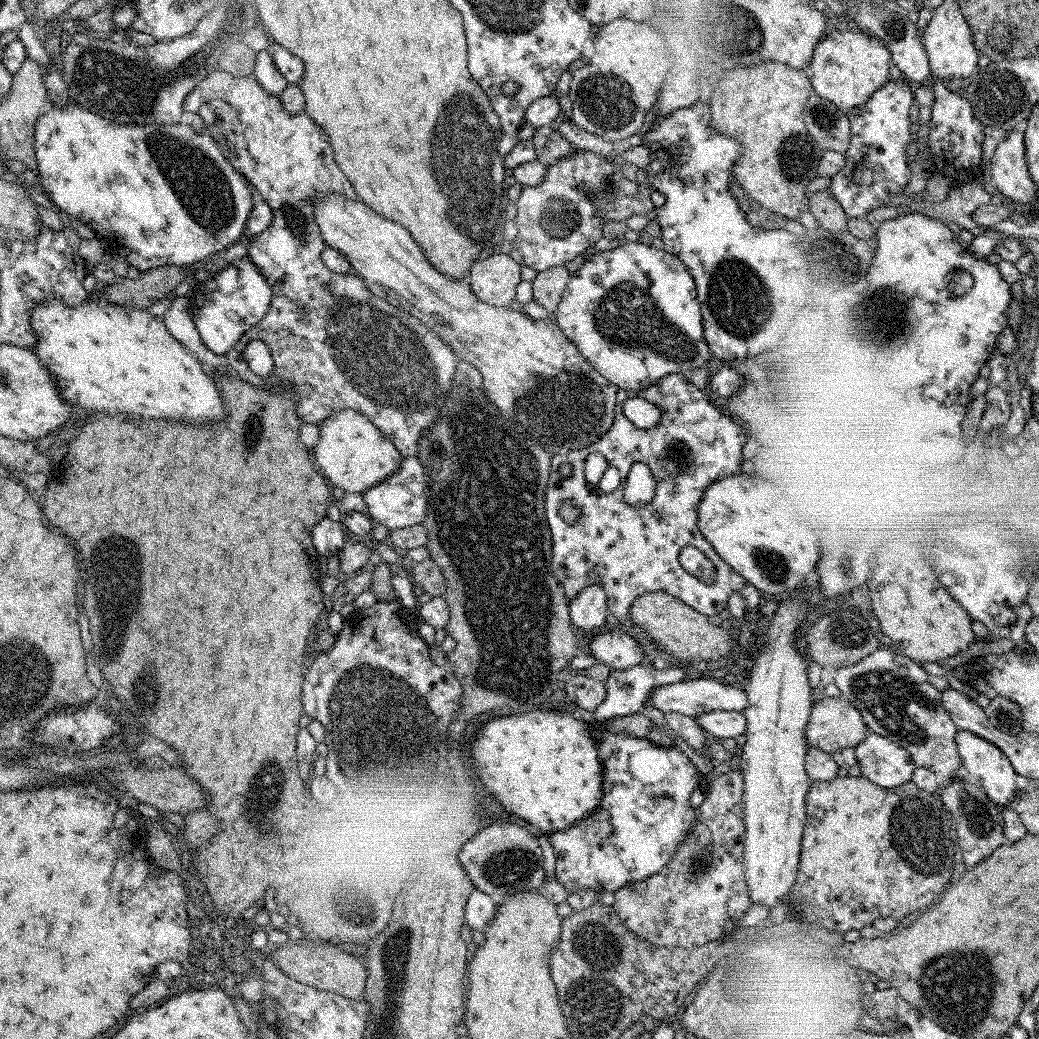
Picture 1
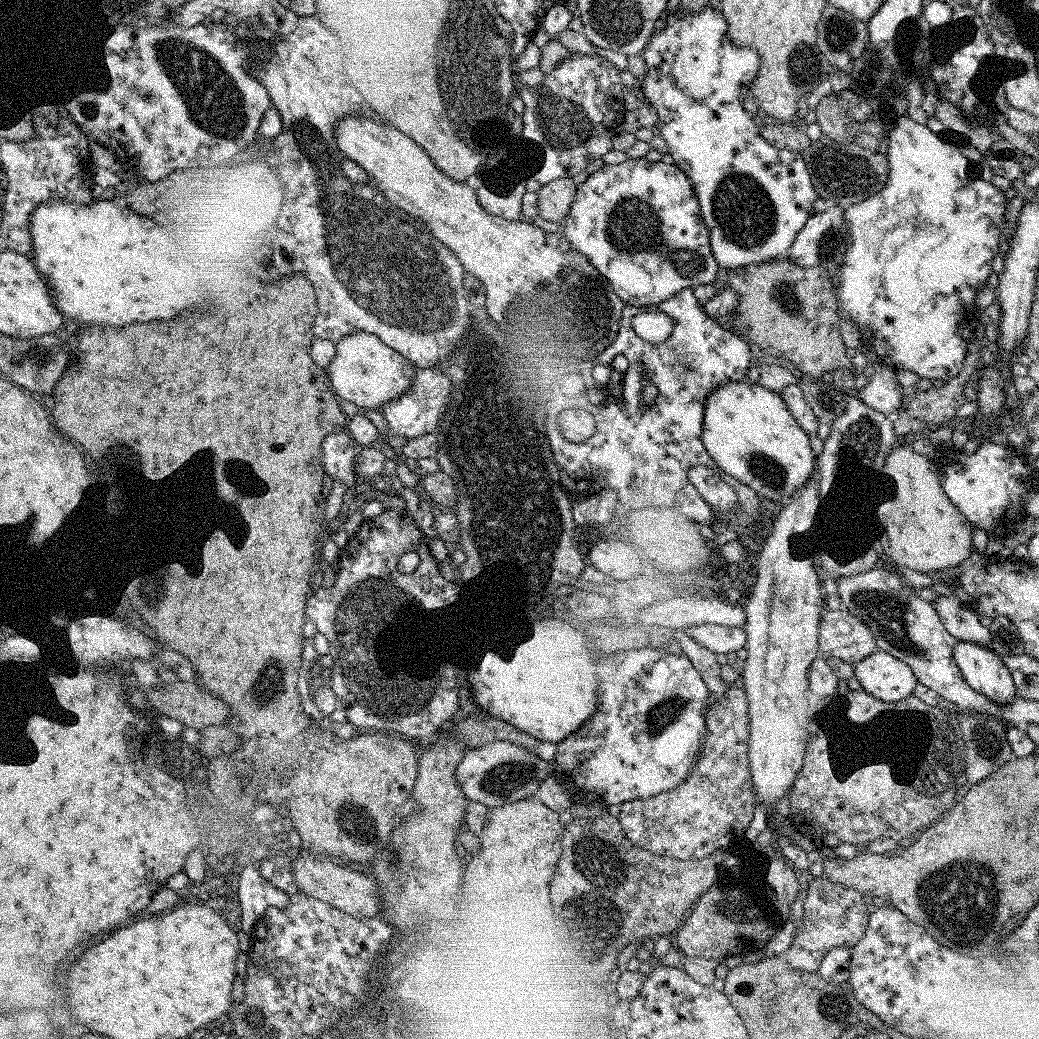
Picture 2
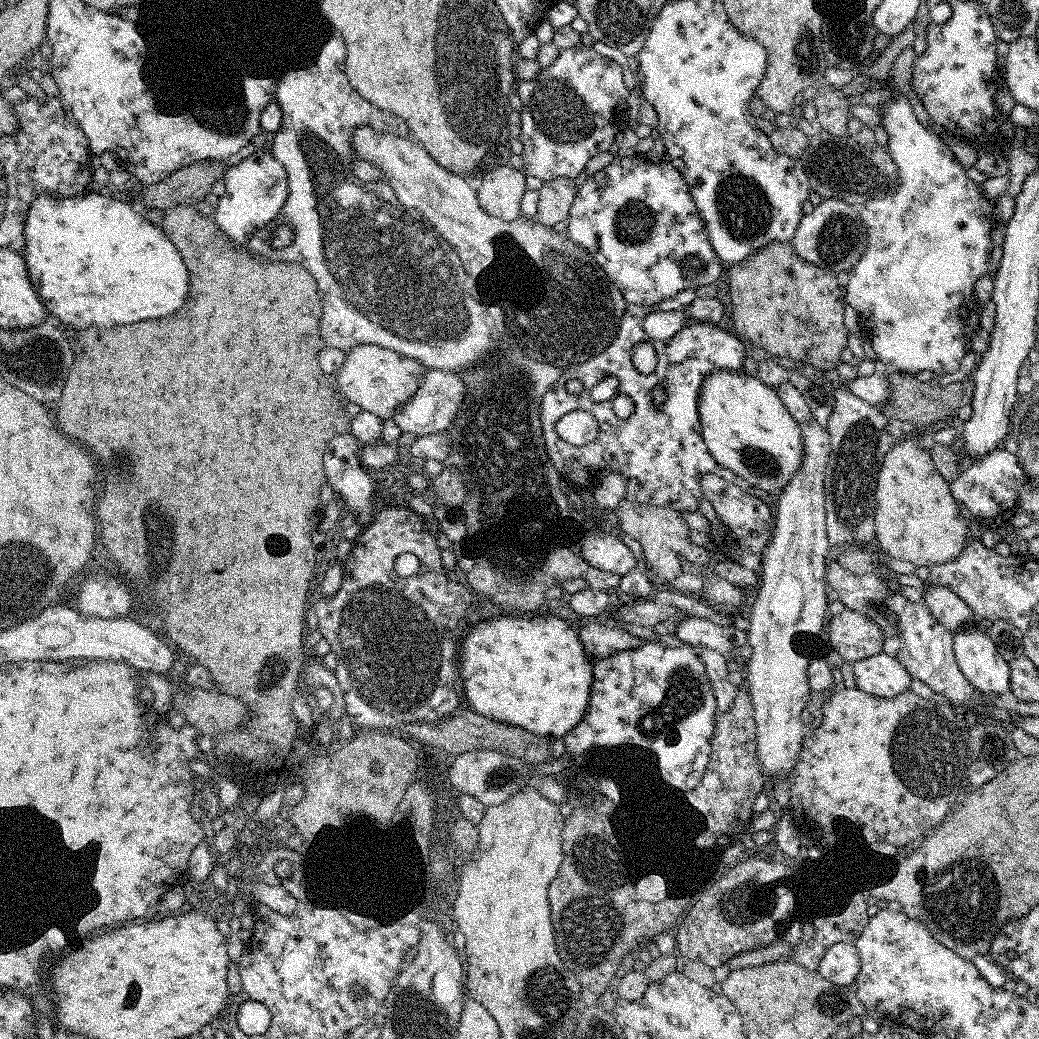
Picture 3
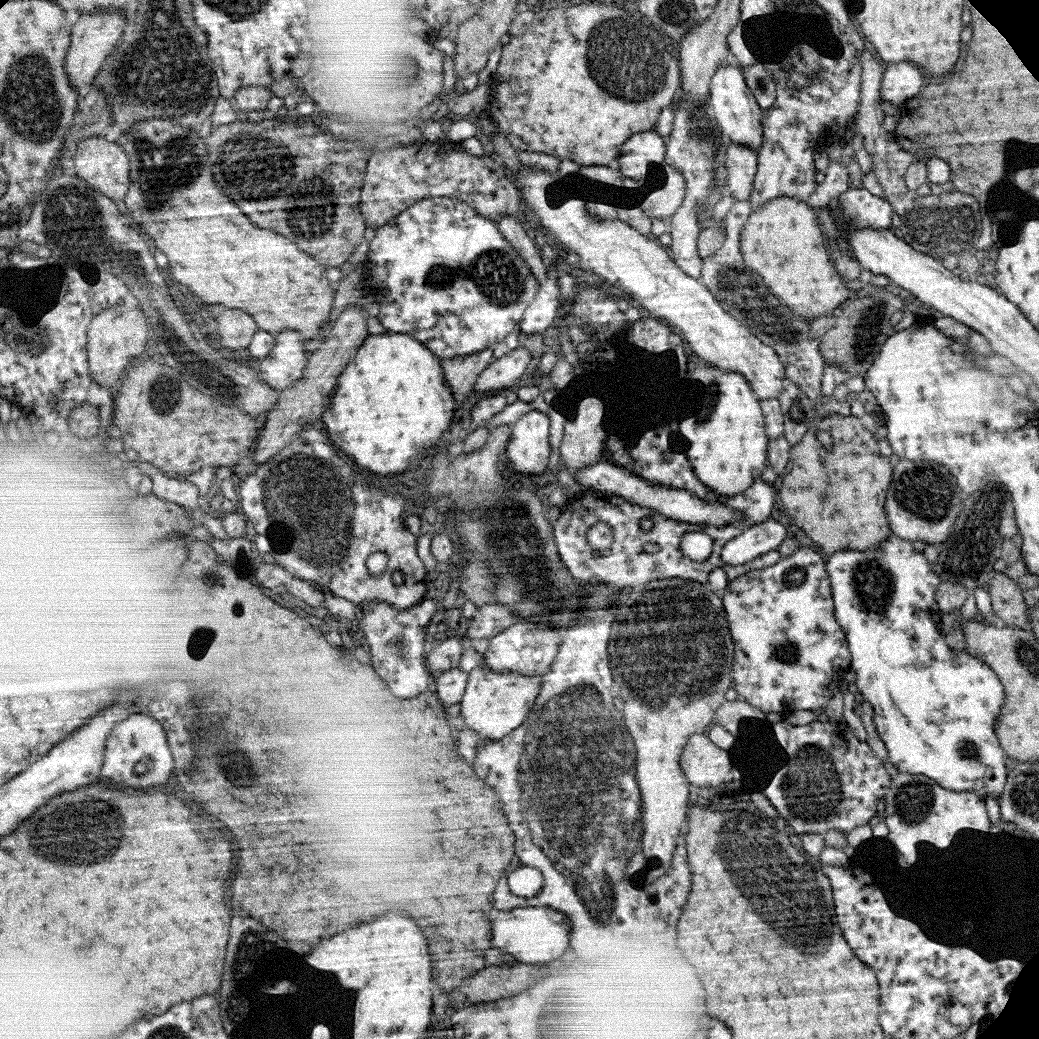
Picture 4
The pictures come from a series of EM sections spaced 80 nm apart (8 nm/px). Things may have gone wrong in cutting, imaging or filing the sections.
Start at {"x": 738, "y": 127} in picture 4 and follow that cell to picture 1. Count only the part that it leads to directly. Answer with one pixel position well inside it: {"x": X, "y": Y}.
{"x": 979, "y": 758}

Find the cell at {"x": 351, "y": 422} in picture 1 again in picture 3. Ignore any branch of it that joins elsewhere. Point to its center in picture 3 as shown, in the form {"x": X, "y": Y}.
{"x": 375, "y": 379}

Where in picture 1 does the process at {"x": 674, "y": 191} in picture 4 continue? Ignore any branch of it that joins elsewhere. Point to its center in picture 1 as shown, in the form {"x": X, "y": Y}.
{"x": 834, "y": 724}

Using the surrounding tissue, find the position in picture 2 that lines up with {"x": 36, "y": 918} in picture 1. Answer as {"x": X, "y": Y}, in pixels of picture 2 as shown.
{"x": 36, "y": 825}

